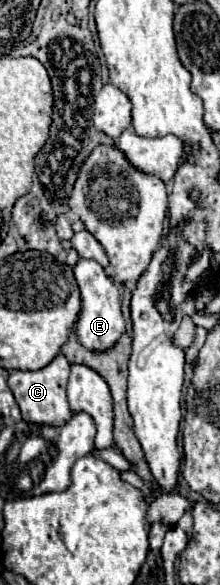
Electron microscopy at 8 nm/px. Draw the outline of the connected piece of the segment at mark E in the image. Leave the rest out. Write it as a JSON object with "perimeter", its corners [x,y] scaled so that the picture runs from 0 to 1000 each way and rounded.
{"perimeter":[[[364,443],[327,463],[355,480],[364,504],[373,504],[373,532],[355,538],[355,579],[382,593],[400,593],[418,600],[482,600],[564,569],[564,542],[545,532],[545,501],[518,491],[509,477],[473,467],[464,453],[436,450],[427,443]]]}

